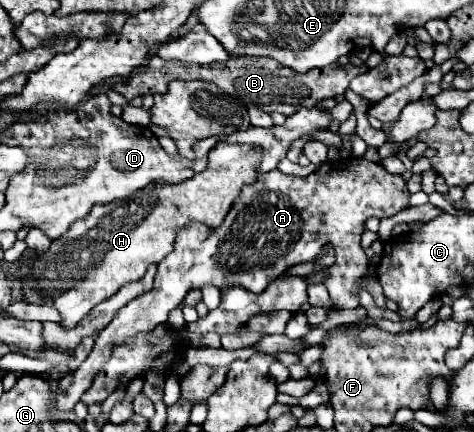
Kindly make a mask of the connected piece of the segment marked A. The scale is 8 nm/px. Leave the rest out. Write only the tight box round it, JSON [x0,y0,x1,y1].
[53,159,409,409]

